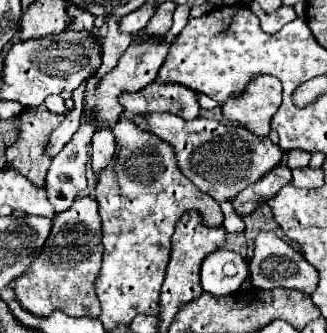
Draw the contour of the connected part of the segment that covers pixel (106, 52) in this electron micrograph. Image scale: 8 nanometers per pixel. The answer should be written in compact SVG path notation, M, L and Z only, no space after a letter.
M107 17L107 25L109 25L109 33L101 43L101 67L95 73L97 85L103 81L103 75L107 71L117 67L119 55L123 55L123 51L131 45L131 35L117 31L117 25L119 25L117 17Z

